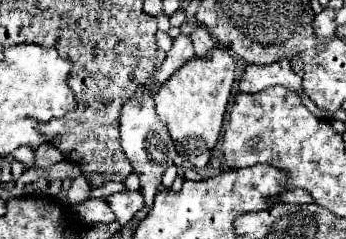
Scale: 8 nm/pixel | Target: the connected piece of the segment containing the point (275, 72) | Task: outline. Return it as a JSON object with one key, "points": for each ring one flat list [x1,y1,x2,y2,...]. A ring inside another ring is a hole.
{"points":[[278,59,270,65,248,65,240,77,240,91,244,93,258,93,262,89,282,85,290,91,300,91,302,81,300,77,290,69,288,59]]}

